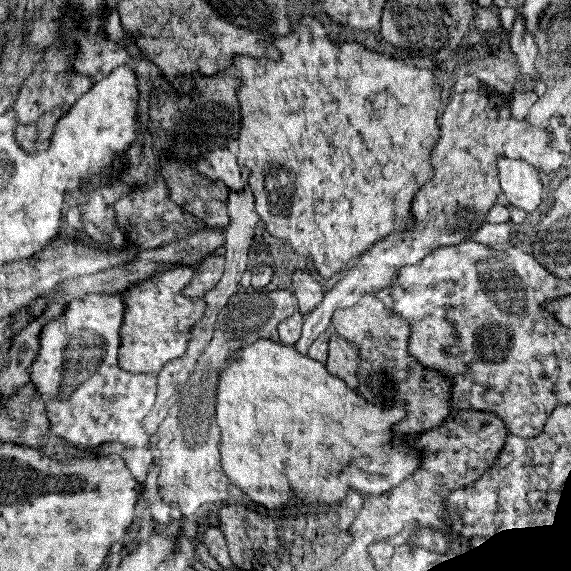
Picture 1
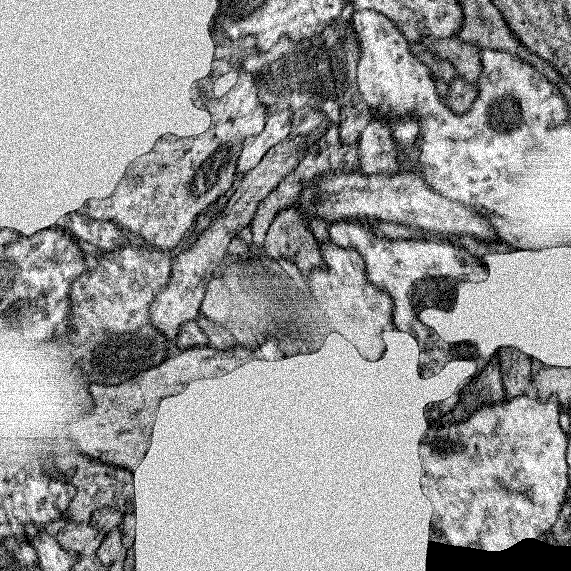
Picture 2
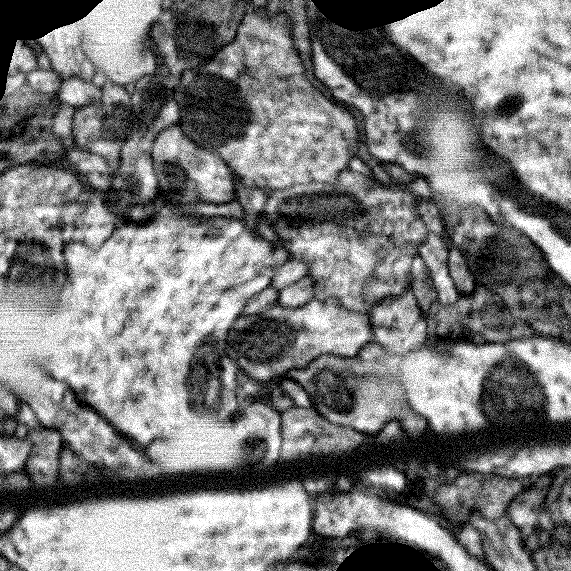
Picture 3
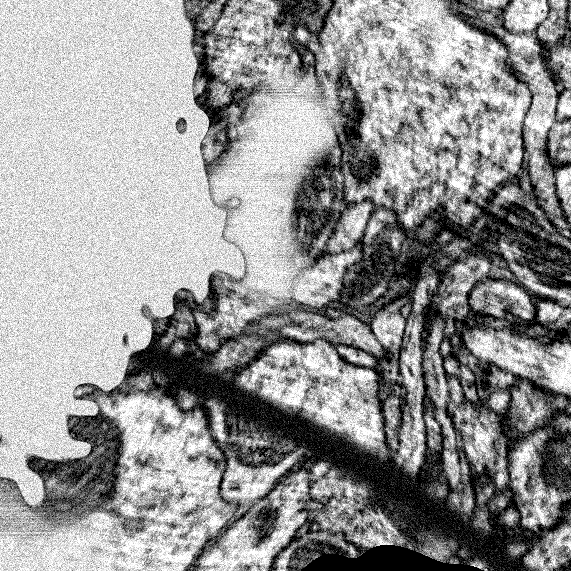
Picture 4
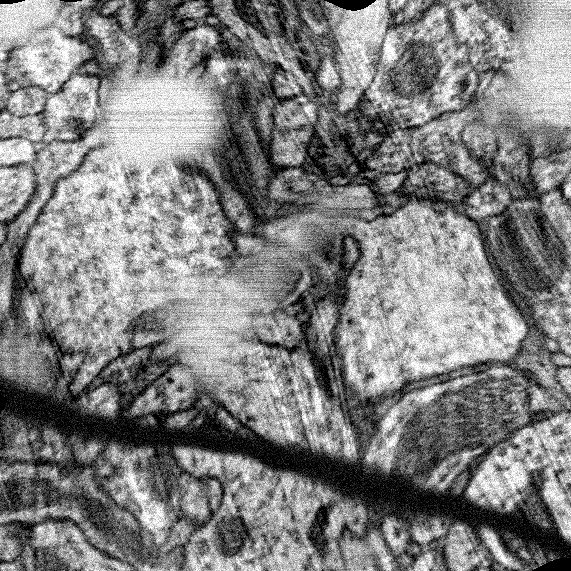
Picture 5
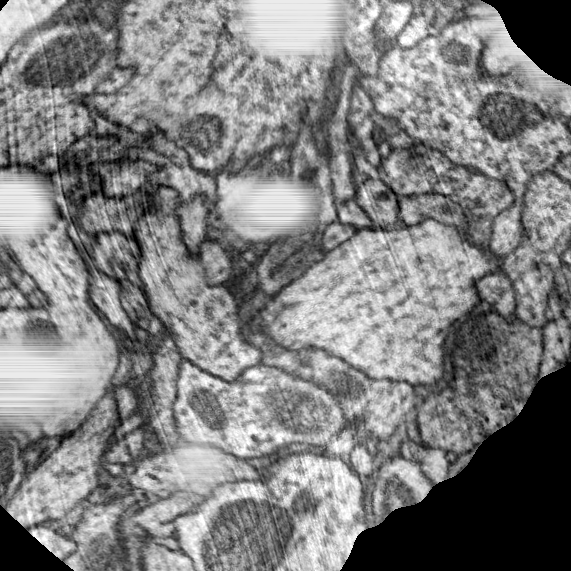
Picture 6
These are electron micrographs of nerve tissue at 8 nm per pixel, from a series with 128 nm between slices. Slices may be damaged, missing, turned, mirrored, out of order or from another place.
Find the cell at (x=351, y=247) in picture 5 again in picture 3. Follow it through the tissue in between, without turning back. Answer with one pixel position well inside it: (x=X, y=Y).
(x=252, y=451)

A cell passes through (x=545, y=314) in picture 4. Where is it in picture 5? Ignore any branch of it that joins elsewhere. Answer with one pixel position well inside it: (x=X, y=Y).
(x=284, y=84)

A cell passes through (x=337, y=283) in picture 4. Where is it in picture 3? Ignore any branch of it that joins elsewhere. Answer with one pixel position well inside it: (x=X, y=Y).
(x=359, y=394)

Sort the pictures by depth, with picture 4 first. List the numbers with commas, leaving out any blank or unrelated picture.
4, 5, 6, 1, 2, 3

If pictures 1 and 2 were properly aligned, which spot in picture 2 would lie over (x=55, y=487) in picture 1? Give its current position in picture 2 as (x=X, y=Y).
(x=463, y=447)

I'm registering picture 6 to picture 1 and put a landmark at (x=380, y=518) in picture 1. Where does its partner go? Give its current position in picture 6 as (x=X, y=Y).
(x=542, y=301)

